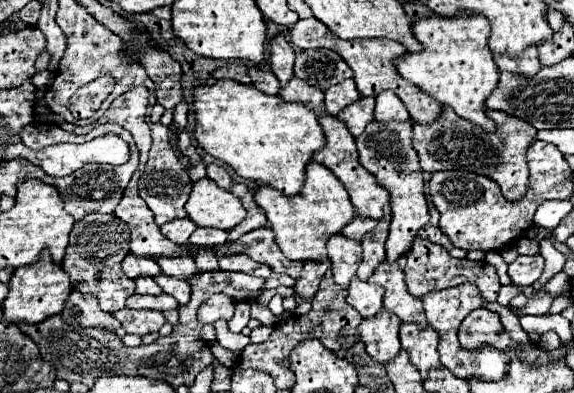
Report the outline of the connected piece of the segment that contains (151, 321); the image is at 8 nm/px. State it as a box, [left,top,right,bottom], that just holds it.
[115,309,165,335]

